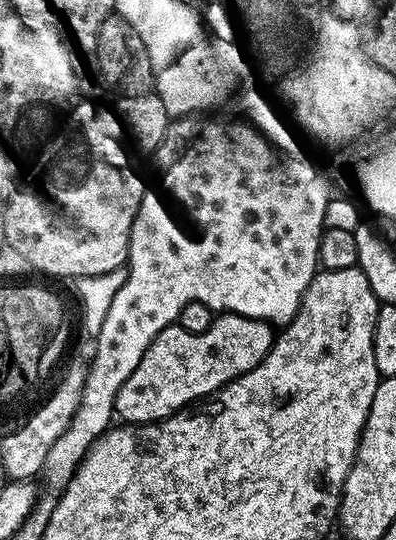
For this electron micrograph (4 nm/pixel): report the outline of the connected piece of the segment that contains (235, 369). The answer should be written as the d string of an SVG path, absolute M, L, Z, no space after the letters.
M234 312L214 315L213 324L202 332L188 332L174 322L147 346L143 358L139 358L139 366L123 382L117 395L116 415L135 425L166 420L174 412L212 396L225 384L259 366L274 339L274 325Z

